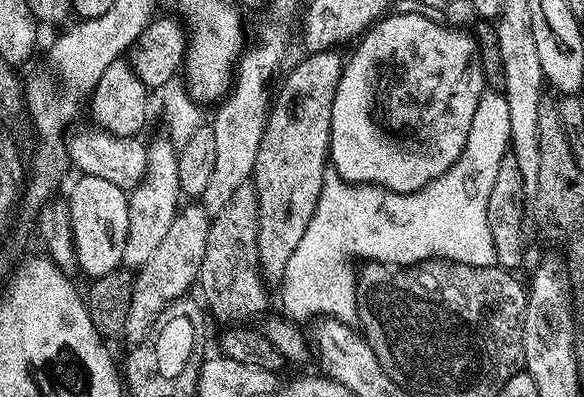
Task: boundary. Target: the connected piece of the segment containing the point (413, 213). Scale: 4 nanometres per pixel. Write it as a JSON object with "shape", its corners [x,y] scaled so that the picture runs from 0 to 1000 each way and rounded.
{"shape":[[[830,227],[820,239],[817,277],[810,277],[810,317],[803,317],[803,348],[789,398],[741,458],[735,458],[719,484],[685,489],[664,474],[647,474],[642,463],[598,463],[582,443],[562,438],[553,451],[550,494],[543,499],[543,524],[515,589],[515,612],[502,630],[488,690],[485,776],[500,809],[538,801],[565,801],[586,816],[606,819],[608,804],[608,698],[610,678],[601,678],[599,655],[640,660],[644,665],[717,665],[735,655],[771,655],[774,665],[801,665],[818,675],[837,675],[848,665],[844,605],[837,592],[837,559],[830,529],[837,519],[837,486],[851,451],[851,428],[872,388],[875,370],[872,322],[872,264],[861,232]]]}

